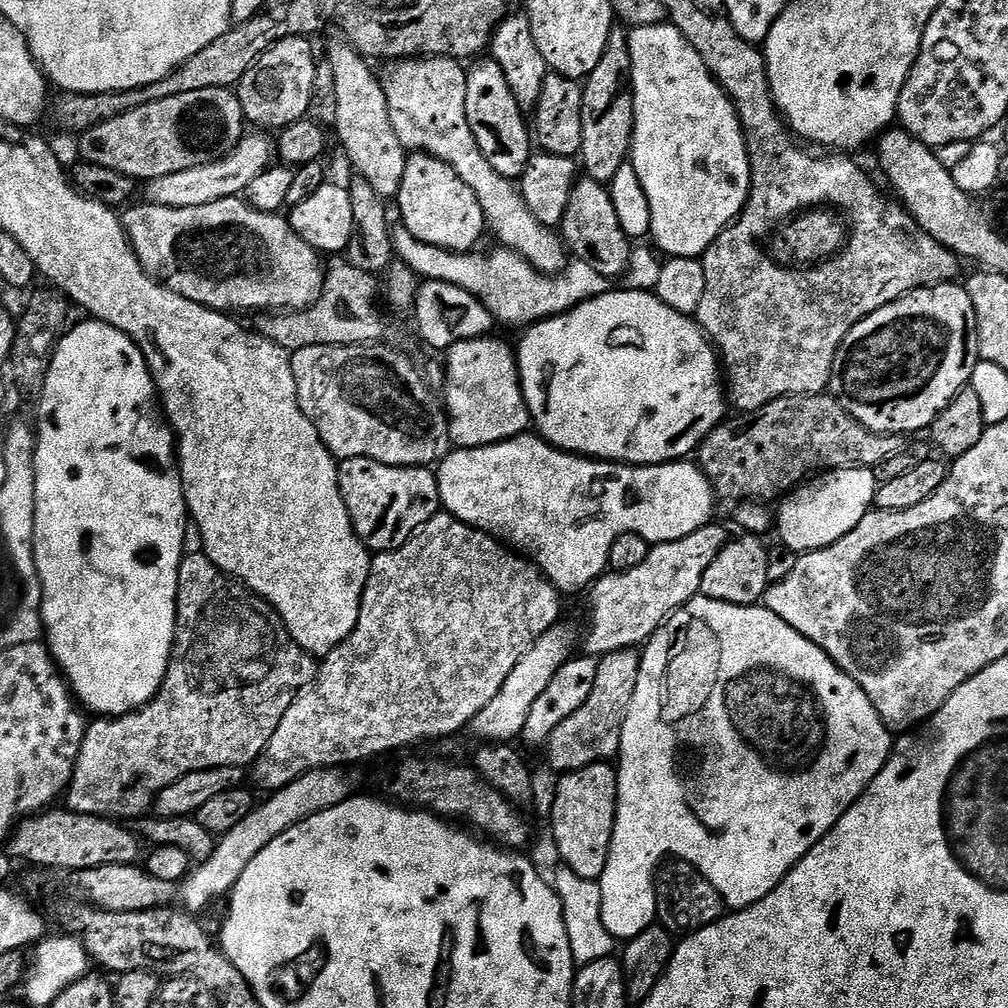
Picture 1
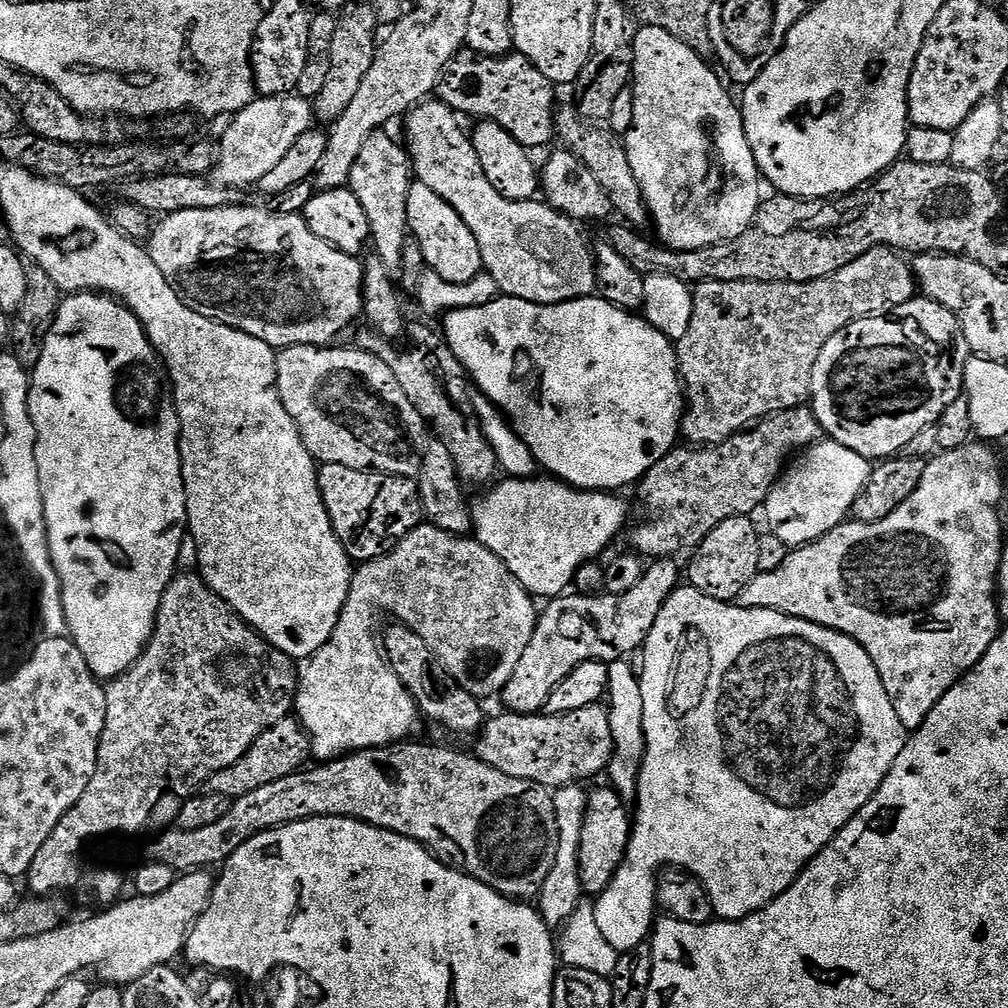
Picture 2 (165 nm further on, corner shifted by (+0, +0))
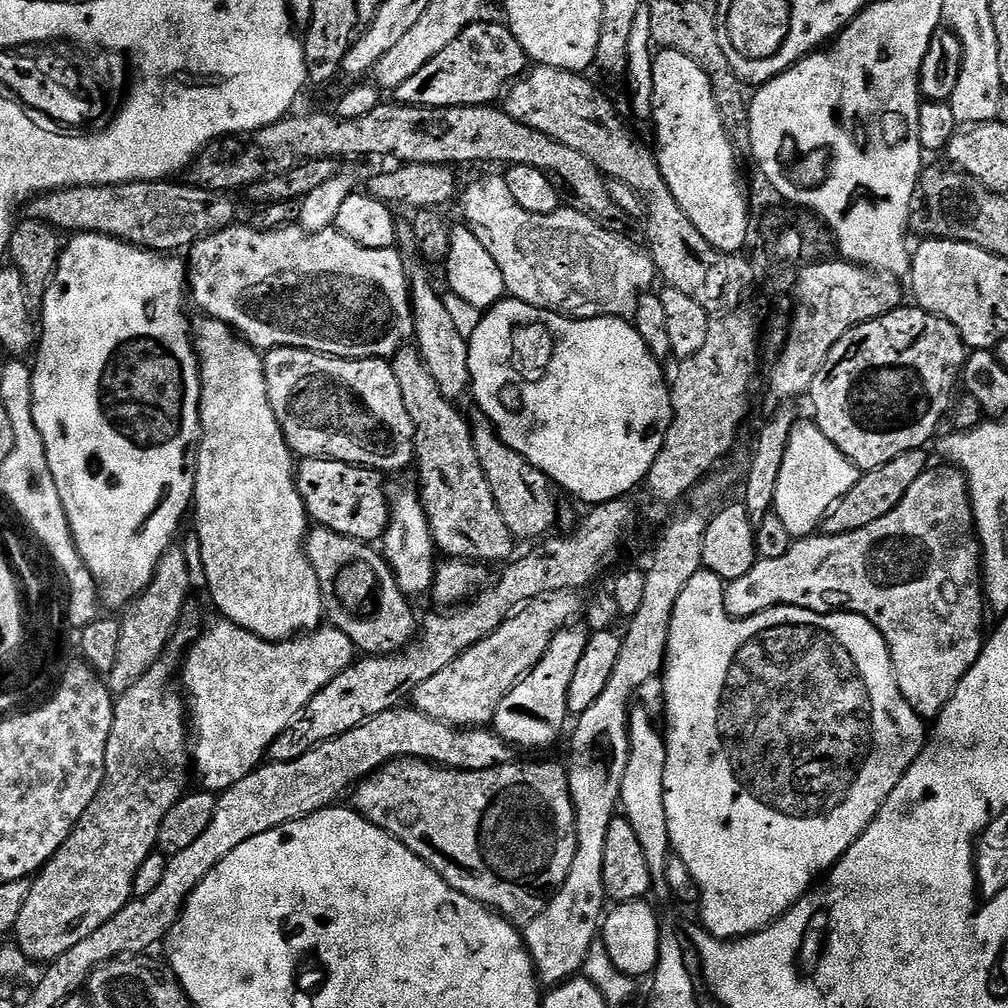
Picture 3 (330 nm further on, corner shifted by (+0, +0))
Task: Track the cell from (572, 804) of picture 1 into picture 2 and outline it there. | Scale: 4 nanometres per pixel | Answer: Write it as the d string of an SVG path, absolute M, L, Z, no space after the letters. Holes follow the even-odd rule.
M611 786L591 789L587 793L584 825L580 840L580 876L583 891L595 898L610 886L620 863L628 854L628 840L632 837L633 821L630 819L629 805Z

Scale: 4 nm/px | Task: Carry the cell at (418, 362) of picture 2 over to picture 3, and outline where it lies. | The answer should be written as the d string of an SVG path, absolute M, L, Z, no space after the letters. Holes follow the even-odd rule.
M493 443L493 448L480 448L478 457L490 494L498 506L498 514L517 541L547 537L556 522L556 496L553 485L542 470L533 468L505 444Z

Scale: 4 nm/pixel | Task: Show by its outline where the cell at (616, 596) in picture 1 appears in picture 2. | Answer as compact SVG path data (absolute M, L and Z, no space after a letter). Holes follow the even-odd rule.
M672 558L653 559L645 567L642 582L626 594L565 594L549 599L548 609L539 613L530 646L526 646L518 666L514 666L514 675L506 682L503 707L510 712L539 713L554 686L582 662L611 662L631 657L631 652L639 653L650 630L654 630L654 622L658 622L662 606L681 583L682 568L676 563Z

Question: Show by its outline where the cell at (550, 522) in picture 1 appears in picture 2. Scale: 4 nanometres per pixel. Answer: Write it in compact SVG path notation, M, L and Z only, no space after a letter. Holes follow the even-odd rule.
M537 474L531 479L502 480L501 484L493 483L487 489L489 492L477 504L475 501L471 505L474 536L482 546L486 546L486 550L490 550L490 554L498 554L510 574L518 578L518 582L533 598L565 595L573 587L577 570L584 564L595 561L596 555L606 551L608 543L620 531L625 531L628 504L620 497L623 495L615 491L587 492L584 488L573 488L571 484L565 484L548 474Z

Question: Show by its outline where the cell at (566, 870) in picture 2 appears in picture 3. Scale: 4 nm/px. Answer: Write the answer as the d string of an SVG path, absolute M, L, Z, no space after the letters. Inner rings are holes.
M582 836L576 840L576 850L570 862L568 874L560 887L549 897L539 915L529 921L523 929L524 945L528 949L537 979L546 986L555 986L565 980L575 977L582 969L589 950L595 945L600 925L604 916L605 894L602 866L604 865L604 843L607 839L602 836Z

